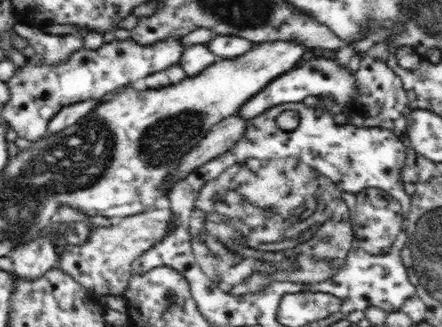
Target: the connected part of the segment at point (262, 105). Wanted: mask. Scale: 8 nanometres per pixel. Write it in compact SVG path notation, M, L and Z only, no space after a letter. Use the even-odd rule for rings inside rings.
M311 58L308 61L301 61L295 69L289 69L287 73L283 73L269 85L265 85L257 95L240 107L237 114L245 121L251 121L275 105L302 102L309 95L317 98L331 96L341 106L352 105L357 92L356 77L346 67L338 65L330 58Z

